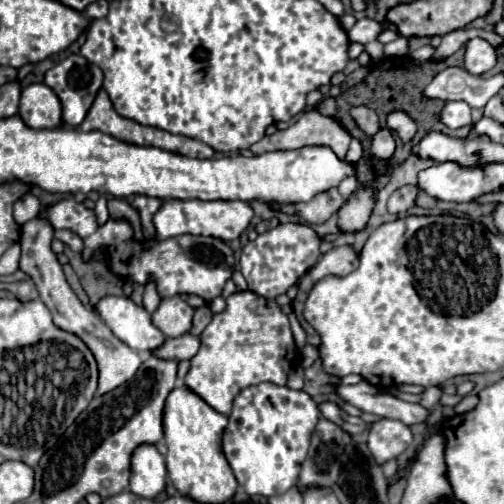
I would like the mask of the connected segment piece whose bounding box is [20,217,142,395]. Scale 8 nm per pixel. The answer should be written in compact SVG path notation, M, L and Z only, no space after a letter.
M36 217L28 223L24 223L22 225L22 239L20 239L20 245L22 245L20 269L24 273L28 273L32 277L32 281L36 283L44 305L50 309L50 313L54 317L54 325L68 331L68 333L78 335L86 343L86 347L92 351L92 355L96 357L96 363L98 363L98 371L100 371L96 393L104 395L104 393L120 387L128 379L132 379L134 373L138 371L138 367L142 365L142 357L138 351L130 349L118 337L114 337L110 327L98 317L98 313L94 309L88 309L80 303L78 295L70 289L70 285L62 273L62 265L58 263L56 253L52 251L52 239L54 239L54 227L50 225L48 219Z

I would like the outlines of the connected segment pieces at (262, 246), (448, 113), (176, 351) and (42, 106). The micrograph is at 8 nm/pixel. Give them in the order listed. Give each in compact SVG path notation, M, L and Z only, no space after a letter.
M300 223L278 225L258 235L258 239L248 241L240 257L240 271L246 277L248 289L268 299L276 299L278 295L286 293L318 261L320 243L322 239L314 233L314 229Z
M448 101L440 113L440 121L450 127L450 129L458 129L458 127L468 127L472 125L472 117L470 117L470 107L464 101Z
M184 333L176 339L166 339L164 347L152 351L152 355L160 355L162 359L192 359L200 349L200 337L192 333Z
M44 83L28 85L22 89L18 115L32 129L58 127L62 121L60 99L56 99L56 93Z

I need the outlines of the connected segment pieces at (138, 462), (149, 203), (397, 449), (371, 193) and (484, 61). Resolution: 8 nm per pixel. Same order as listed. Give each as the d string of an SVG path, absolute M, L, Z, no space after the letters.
M154 445L138 447L132 457L132 475L130 475L130 491L154 499L166 489L166 465L164 457L158 453Z
M136 195L136 199L134 199L134 207L140 211L140 217L142 217L142 229L144 229L146 235L154 235L152 215L158 211L160 203L162 203L160 199L146 197L146 195Z
M380 419L368 431L368 451L376 465L396 459L412 443L408 425L394 419Z
M362 185L358 187L338 209L338 229L342 233L356 233L366 229L376 203L376 189Z
M472 39L466 45L464 67L470 75L482 75L496 65L496 49L484 39Z

